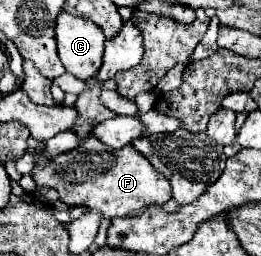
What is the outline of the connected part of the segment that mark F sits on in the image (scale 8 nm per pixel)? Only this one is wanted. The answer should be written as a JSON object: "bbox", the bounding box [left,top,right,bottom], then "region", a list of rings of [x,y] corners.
{"bbox":[32,137,172,219],"region":[[[90,137],[82,147],[58,155],[58,159],[48,161],[44,151],[36,155],[36,165],[32,171],[36,185],[52,187],[60,193],[60,199],[66,205],[84,205],[90,209],[98,209],[106,219],[126,217],[130,211],[148,207],[148,205],[164,205],[172,199],[168,179],[158,173],[152,163],[138,153],[132,145],[114,151],[106,147],[102,141]]]}

